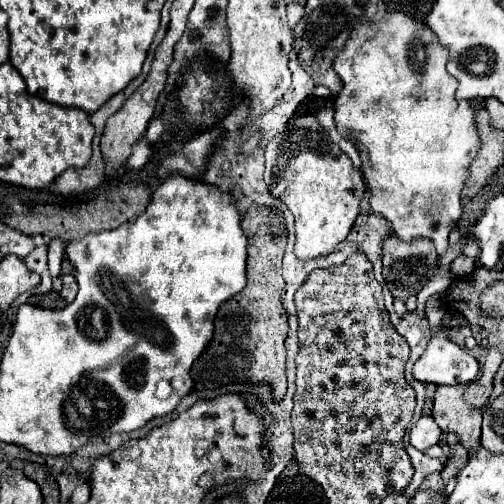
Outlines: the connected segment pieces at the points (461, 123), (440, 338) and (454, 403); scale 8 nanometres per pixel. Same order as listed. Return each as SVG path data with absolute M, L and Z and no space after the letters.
M392 10L378 22L356 24L332 62L334 72L342 80L342 90L334 100L336 128L360 154L372 210L384 216L402 240L430 238L440 256L448 248L450 230L460 220L460 190L468 178L468 166L480 148L474 108L468 100L458 102L454 98L458 84L444 70L444 50L426 24L402 10Z
M435 294L426 302L425 315L429 322L430 328L432 328L432 340L426 348L426 352L418 358L418 362L414 364L414 378L424 382L424 384L468 384L472 380L476 380L478 376L478 362L466 352L462 350L460 346L456 346L454 342L450 342L446 336L444 336L444 326L442 326L442 320L444 316L444 309L446 305L444 303L443 294Z
M440 386L434 394L434 408L432 416L438 422L438 426L444 432L456 432L460 436L460 442L468 452L474 452L480 446L480 422L484 408L474 408L464 400L466 386Z

